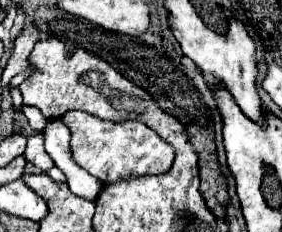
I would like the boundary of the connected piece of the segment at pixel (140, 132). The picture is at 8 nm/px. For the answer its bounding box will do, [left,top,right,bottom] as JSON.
[60,111,173,185]

